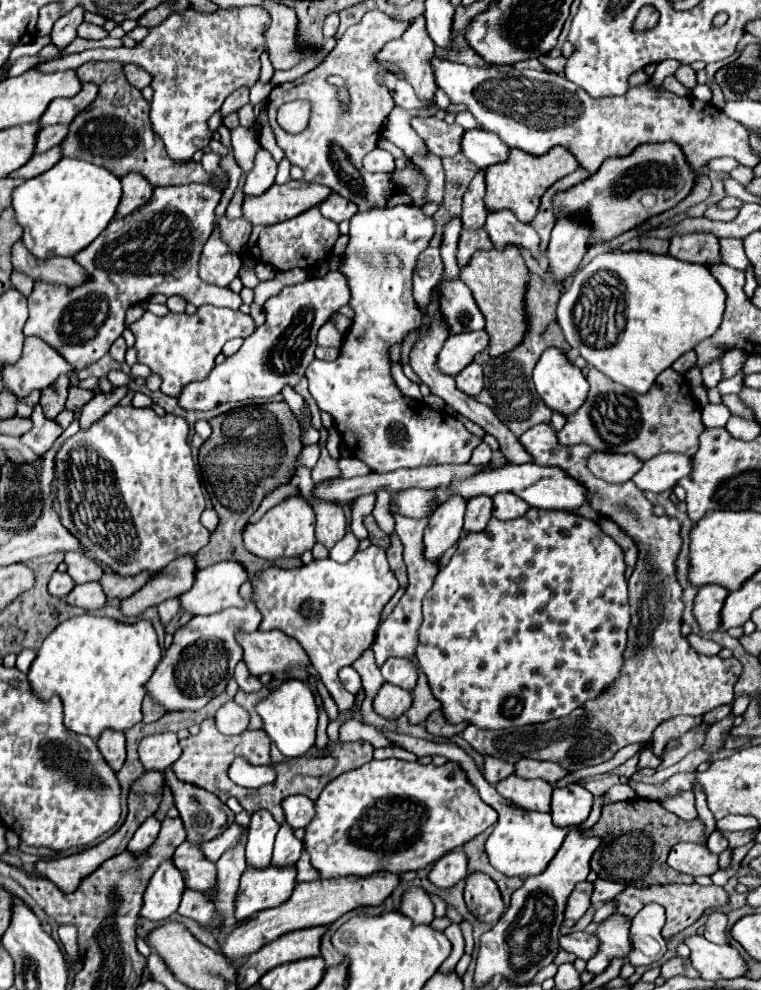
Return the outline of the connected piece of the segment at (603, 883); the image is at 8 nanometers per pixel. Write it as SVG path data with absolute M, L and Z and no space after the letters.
M598 878L598 880L594 882L592 904L598 904L598 902L608 902L608 900L612 900L614 896L618 896L624 888L626 888L626 884L622 884L622 882L608 882L608 880Z

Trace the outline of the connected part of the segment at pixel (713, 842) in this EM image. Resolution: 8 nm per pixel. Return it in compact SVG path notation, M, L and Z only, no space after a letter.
M714 830L714 832L710 834L710 838L708 838L708 848L710 848L710 852L714 852L714 854L720 854L724 848L728 848L728 840L722 836L720 830Z

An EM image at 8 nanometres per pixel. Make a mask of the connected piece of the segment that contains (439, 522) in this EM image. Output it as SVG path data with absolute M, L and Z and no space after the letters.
M448 498L444 506L438 506L430 518L428 528L424 530L426 558L438 560L462 534L464 524L464 498Z

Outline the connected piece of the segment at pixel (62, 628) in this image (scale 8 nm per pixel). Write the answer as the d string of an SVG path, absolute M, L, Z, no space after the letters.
M72 616L56 626L44 640L38 650L36 660L30 666L28 682L40 698L48 700L58 694L64 702L64 724L68 730L76 734L86 734L90 738L98 738L102 730L128 730L134 724L142 722L142 700L146 696L144 684L154 674L158 662L162 660L162 646L158 644L158 634L150 620L138 620L134 624L122 624L114 618L104 616Z

